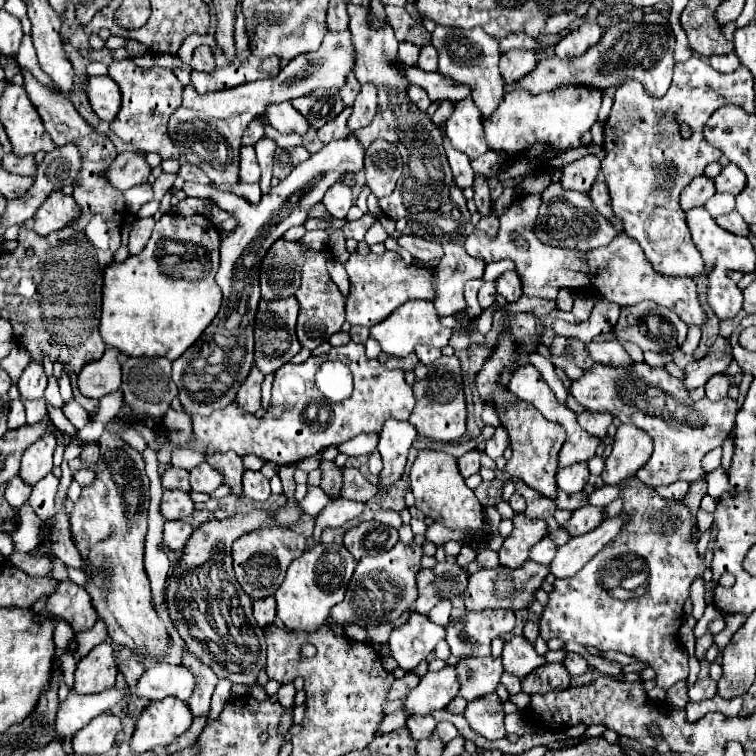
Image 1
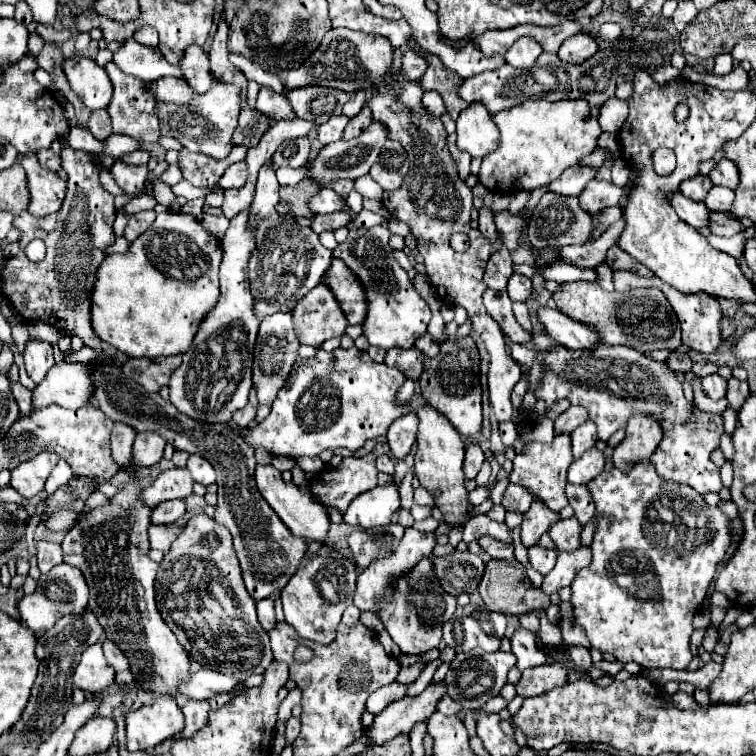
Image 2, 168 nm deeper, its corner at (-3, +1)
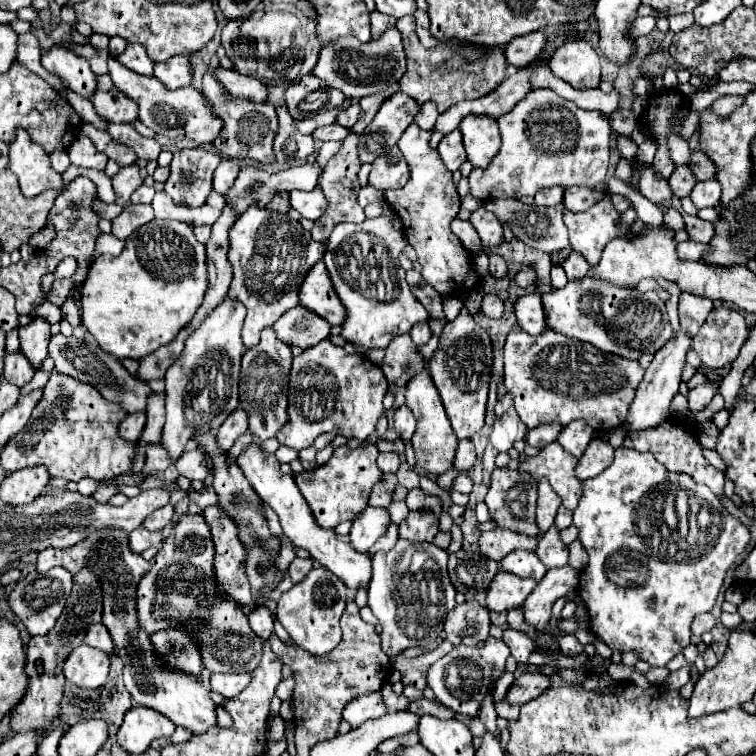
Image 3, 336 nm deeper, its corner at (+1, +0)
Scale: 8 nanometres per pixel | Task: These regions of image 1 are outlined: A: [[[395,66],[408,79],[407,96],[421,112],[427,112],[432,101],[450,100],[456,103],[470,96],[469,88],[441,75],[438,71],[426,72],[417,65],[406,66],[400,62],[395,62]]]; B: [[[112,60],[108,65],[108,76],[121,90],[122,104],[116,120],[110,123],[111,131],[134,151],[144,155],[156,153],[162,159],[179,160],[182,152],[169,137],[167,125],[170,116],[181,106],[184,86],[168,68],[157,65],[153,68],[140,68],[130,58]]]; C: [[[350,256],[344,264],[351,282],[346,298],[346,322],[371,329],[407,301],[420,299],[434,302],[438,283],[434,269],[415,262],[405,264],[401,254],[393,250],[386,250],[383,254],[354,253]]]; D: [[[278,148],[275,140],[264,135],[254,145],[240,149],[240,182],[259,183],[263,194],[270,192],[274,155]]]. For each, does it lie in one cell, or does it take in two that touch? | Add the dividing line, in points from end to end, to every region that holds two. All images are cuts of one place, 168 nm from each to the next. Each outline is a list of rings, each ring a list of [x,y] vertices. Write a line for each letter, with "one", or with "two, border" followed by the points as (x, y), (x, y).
A: two, border (409, 85), (419, 86), (431, 101)
B: one
C: one
D: two, border (254, 145), (253, 150), (260, 170), (259, 181)

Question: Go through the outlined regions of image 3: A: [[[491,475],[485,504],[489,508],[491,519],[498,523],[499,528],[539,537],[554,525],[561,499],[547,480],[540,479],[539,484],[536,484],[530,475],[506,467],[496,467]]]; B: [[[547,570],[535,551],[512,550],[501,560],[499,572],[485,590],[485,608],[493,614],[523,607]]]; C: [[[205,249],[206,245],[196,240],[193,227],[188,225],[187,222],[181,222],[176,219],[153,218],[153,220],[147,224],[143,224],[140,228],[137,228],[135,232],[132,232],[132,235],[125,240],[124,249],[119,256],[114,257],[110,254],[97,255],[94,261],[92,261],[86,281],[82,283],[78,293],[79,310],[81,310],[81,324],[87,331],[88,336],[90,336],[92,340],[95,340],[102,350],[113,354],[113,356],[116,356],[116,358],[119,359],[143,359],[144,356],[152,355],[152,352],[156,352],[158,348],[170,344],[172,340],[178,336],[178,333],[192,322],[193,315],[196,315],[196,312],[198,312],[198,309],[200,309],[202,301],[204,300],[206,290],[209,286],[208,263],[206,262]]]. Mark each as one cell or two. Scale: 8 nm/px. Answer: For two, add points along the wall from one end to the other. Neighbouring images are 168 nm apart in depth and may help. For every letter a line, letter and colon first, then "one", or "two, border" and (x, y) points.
A: two, border (537, 484), (534, 521), (540, 533)
B: two, border (500, 569), (509, 571), (519, 577), (531, 577), (537, 580)
C: one

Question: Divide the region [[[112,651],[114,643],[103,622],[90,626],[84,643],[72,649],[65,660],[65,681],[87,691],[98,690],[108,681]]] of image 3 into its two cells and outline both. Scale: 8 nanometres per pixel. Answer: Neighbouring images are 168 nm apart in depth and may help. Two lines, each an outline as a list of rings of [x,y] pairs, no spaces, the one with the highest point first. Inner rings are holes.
[[[102,621],[88,628],[87,632],[85,632],[84,643],[108,655],[115,651],[112,637]]]
[[[83,643],[69,653],[63,666],[63,676],[67,683],[80,689],[98,690],[108,681],[110,665],[110,655]]]

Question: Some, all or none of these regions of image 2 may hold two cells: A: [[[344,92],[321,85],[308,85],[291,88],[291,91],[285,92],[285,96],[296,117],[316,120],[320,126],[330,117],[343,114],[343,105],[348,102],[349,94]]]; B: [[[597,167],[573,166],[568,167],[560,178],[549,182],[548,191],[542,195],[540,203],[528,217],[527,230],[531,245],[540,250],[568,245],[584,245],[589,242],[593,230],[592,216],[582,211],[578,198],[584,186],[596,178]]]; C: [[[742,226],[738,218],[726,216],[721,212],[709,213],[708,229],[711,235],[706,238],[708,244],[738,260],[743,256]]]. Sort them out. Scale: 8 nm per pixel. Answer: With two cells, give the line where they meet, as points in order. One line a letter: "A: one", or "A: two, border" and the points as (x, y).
A: one
B: two, border (548, 191), (562, 195), (576, 198)
C: two, border (740, 232), (728, 237), (711, 234)

